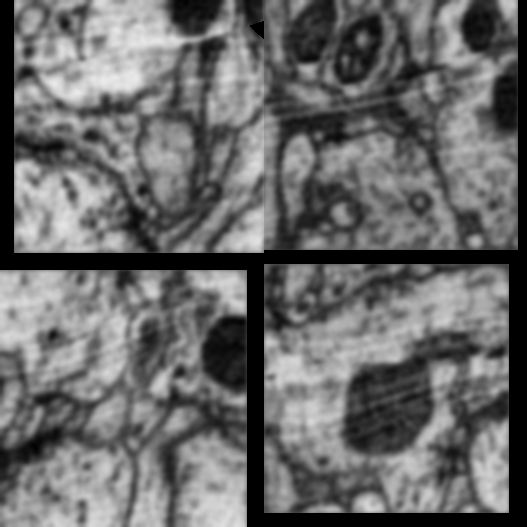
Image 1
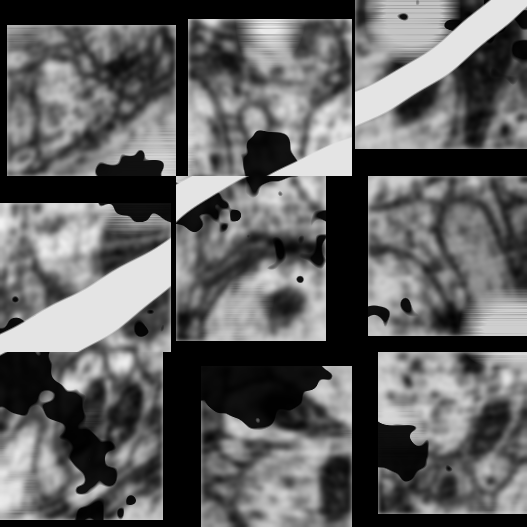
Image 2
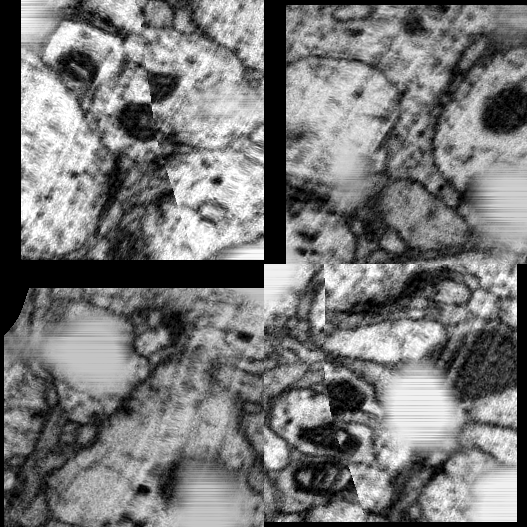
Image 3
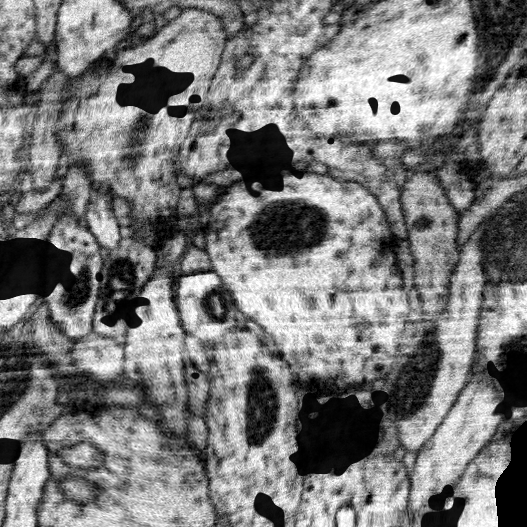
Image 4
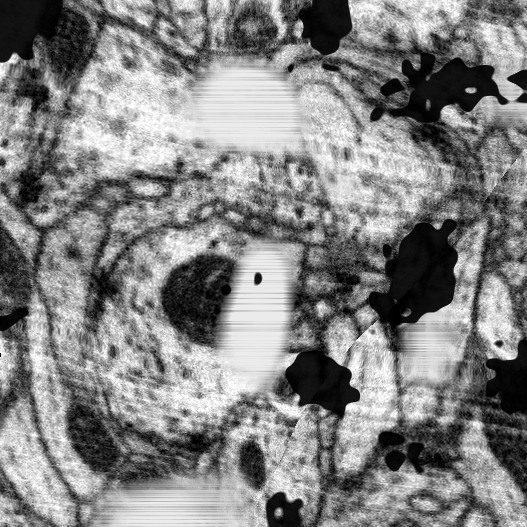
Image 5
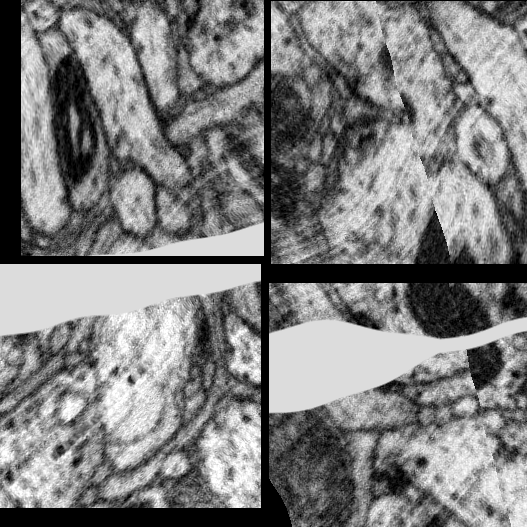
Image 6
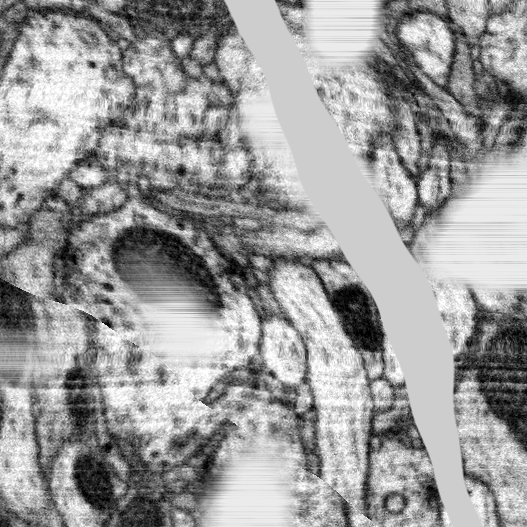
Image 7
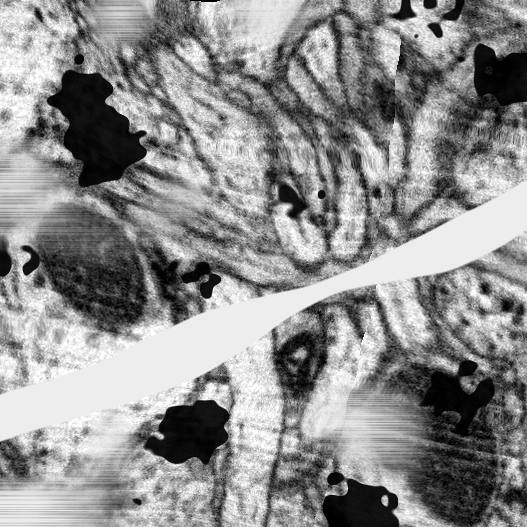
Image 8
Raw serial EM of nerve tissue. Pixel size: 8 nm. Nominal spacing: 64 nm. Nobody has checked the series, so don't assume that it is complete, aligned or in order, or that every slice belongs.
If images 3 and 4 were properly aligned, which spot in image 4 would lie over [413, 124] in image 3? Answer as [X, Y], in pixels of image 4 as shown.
[343, 159]

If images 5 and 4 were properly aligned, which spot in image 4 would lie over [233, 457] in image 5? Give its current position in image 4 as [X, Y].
[278, 403]

